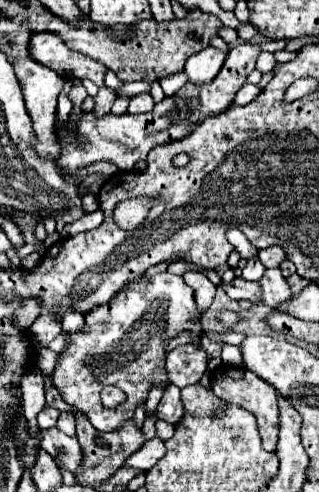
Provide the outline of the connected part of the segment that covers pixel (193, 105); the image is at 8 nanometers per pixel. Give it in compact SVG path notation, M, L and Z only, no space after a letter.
M237 44L235 48L231 48L227 52L223 68L211 84L189 86L189 82L187 82L181 88L181 92L155 104L155 108L147 114L129 114L129 112L113 114L113 112L109 112L105 116L95 116L93 112L81 112L79 120L75 122L69 118L63 124L63 130L57 124L55 134L57 134L57 142L61 144L59 158L55 162L57 168L61 170L61 174L65 178L75 178L75 180L79 180L79 170L83 170L99 160L113 162L119 170L133 170L133 166L137 162L147 158L147 154L153 146L183 138L197 124L201 124L203 118L207 118L209 114L217 114L217 112L223 112L225 108L229 108L237 90L247 82L247 76L255 70L255 60L257 60L259 52L261 50L255 44Z

